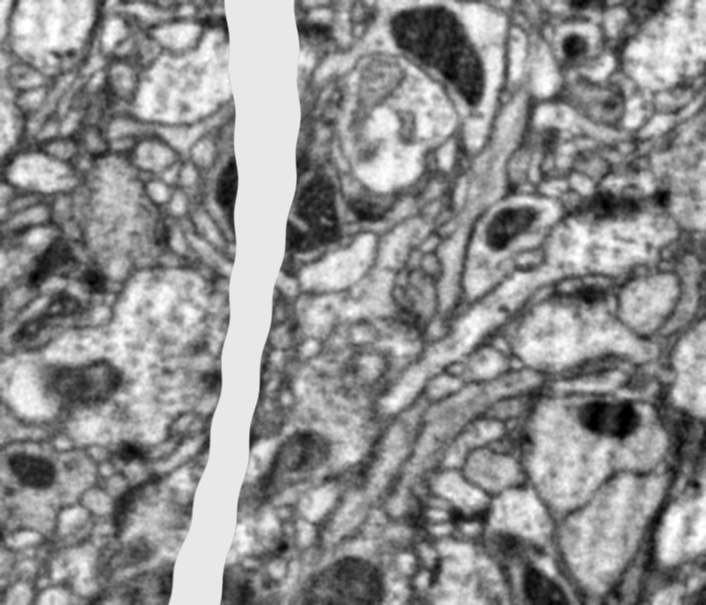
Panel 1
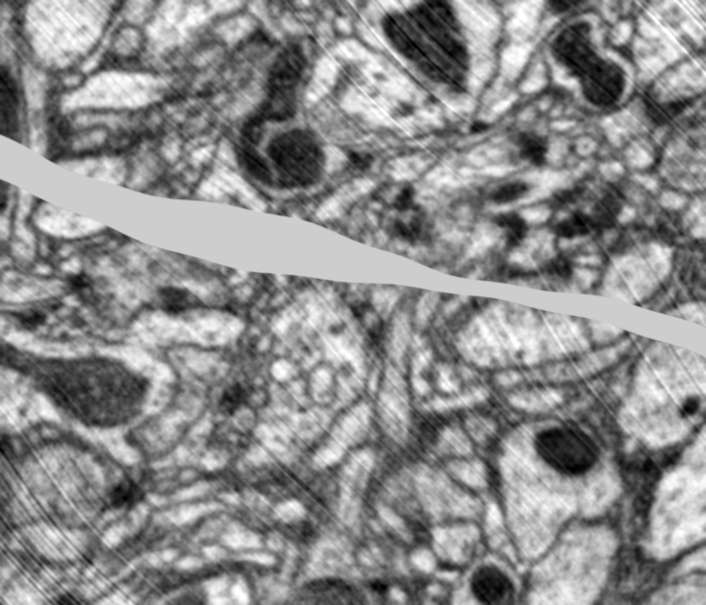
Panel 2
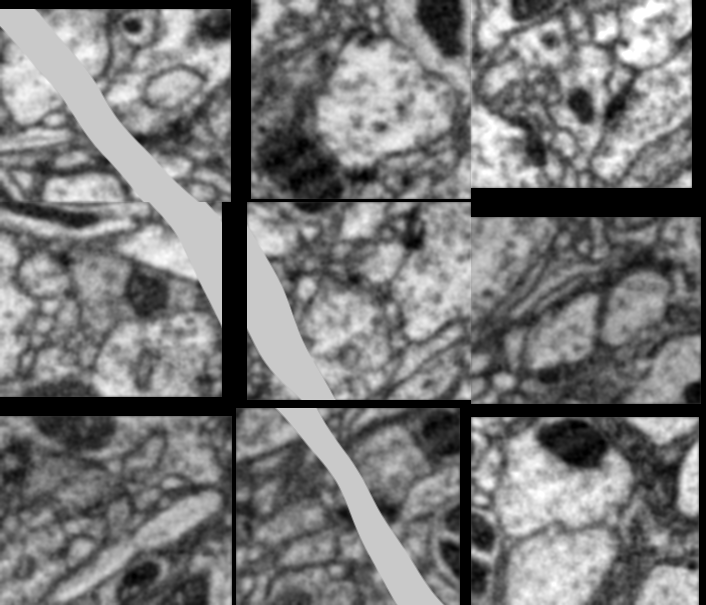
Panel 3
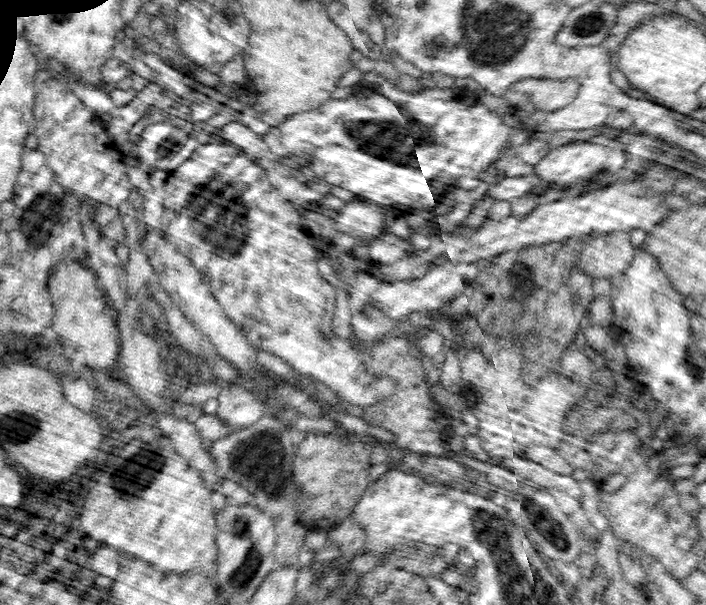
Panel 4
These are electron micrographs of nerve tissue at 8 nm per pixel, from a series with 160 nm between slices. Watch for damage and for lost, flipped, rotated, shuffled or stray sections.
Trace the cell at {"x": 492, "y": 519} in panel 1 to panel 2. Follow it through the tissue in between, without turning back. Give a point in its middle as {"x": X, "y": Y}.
{"x": 495, "y": 530}

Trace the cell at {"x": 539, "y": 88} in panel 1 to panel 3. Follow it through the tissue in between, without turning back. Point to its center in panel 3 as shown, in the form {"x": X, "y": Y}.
{"x": 496, "y": 81}

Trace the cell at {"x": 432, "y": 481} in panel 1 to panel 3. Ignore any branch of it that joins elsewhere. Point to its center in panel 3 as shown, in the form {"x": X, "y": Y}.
{"x": 451, "y": 480}

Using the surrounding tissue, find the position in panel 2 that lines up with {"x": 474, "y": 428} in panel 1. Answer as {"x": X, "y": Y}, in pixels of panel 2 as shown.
{"x": 441, "y": 453}

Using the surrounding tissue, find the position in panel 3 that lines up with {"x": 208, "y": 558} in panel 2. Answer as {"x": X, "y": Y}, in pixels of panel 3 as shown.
{"x": 199, "y": 566}

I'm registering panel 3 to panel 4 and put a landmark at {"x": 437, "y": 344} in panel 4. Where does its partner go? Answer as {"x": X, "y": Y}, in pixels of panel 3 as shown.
{"x": 297, "y": 307}

